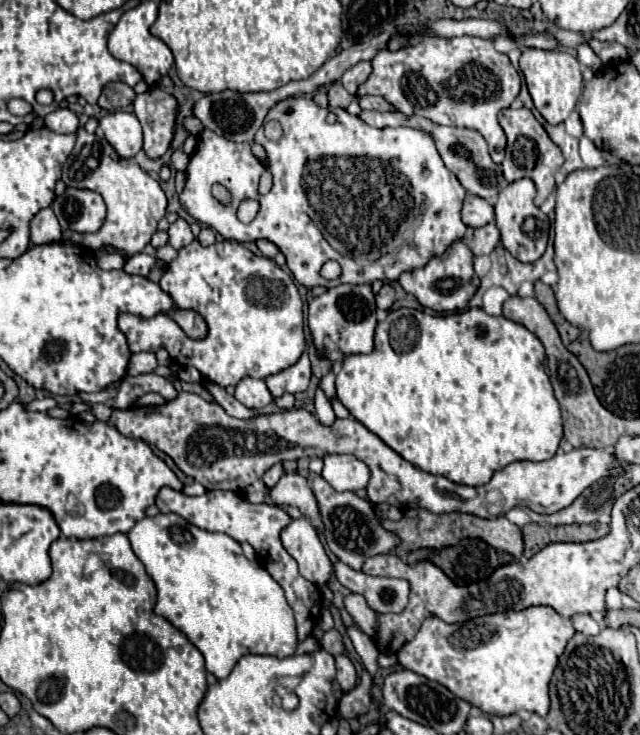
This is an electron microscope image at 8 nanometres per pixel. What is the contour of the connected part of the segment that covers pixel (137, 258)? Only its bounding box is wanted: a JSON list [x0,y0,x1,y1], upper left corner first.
[124,253,154,275]

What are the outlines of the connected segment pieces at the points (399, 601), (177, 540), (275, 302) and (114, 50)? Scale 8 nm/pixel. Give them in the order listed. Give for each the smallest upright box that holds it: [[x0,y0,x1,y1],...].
[[332,561,410,613],[128,513,298,679],[118,241,306,387],[108,1,174,85]]

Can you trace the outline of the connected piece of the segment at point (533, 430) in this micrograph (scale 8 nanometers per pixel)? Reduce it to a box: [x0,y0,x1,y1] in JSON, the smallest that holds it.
[336,309,562,485]

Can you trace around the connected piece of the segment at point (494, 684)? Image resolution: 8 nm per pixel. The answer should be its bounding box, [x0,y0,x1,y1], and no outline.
[398,607,574,717]

